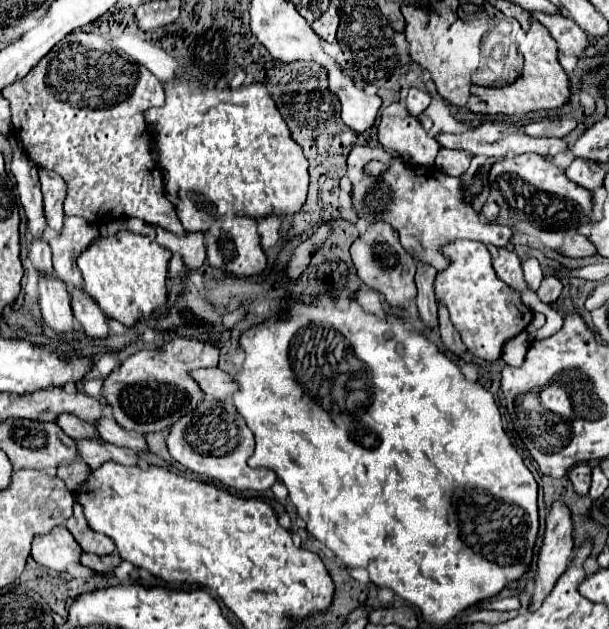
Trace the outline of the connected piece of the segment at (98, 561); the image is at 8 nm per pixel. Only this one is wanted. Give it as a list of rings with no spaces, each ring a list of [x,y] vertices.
[[[82,551],[80,563],[84,567],[90,567],[92,571],[106,573],[106,571],[112,571],[120,563],[120,557],[112,557],[112,555],[92,555],[92,553],[84,553]]]

